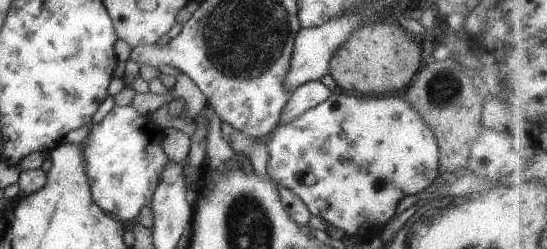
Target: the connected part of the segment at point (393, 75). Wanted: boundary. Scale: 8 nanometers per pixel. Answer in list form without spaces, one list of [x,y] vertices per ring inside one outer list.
[[[374,20],[367,22],[363,26],[359,26],[357,30],[353,30],[349,34],[349,38],[337,47],[328,62],[329,73],[331,74],[336,85],[343,90],[351,90],[355,94],[377,96],[377,94],[387,94],[387,92],[395,92],[407,84],[413,78],[414,74],[420,68],[419,46],[413,43],[412,35],[401,25],[395,22],[379,22]]]

